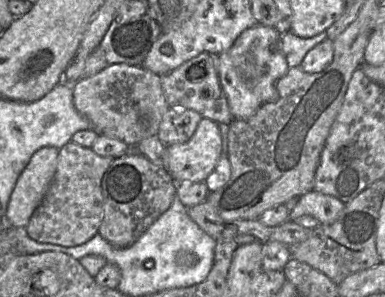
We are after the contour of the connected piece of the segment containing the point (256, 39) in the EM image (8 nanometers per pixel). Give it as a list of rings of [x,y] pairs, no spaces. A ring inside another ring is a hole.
[[[257,23],[244,30],[231,48],[219,54],[219,79],[234,119],[247,119],[263,104],[277,99],[276,83],[290,69],[280,49],[281,36],[276,28]]]

